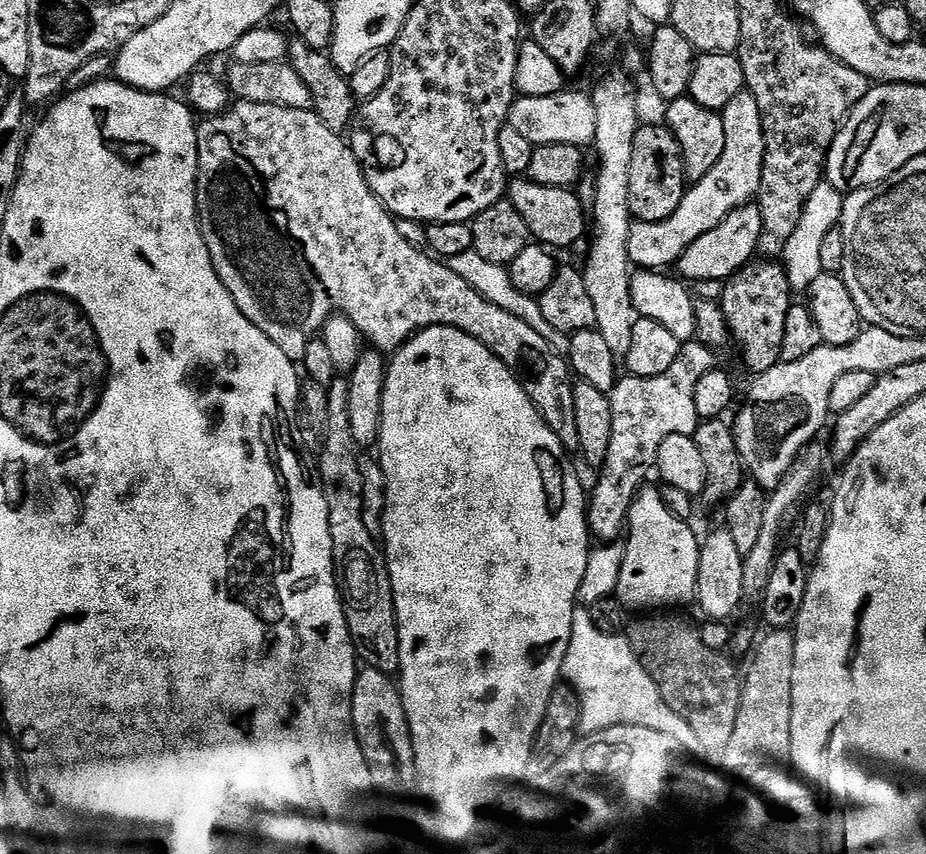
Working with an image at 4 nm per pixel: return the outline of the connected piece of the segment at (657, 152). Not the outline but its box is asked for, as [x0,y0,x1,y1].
[630,123,690,222]

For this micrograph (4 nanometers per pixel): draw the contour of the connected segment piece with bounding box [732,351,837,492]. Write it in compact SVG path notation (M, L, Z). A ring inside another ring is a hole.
M819 351L811 352L806 354L806 358L781 362L757 375L748 392L748 405L739 412L736 420L733 419L733 432L740 456L748 465L751 477L758 481L767 492L776 490L782 478L789 472L790 466L800 455L800 449L813 443L820 427L829 423L830 386L834 386L837 373L831 372L824 365L824 360L820 355Z

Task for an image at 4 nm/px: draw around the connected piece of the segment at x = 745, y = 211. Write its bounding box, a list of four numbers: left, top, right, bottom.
[679,202,762,282]

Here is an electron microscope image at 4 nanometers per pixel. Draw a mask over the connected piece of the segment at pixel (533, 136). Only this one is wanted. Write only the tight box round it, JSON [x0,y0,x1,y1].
[508,90,598,145]

